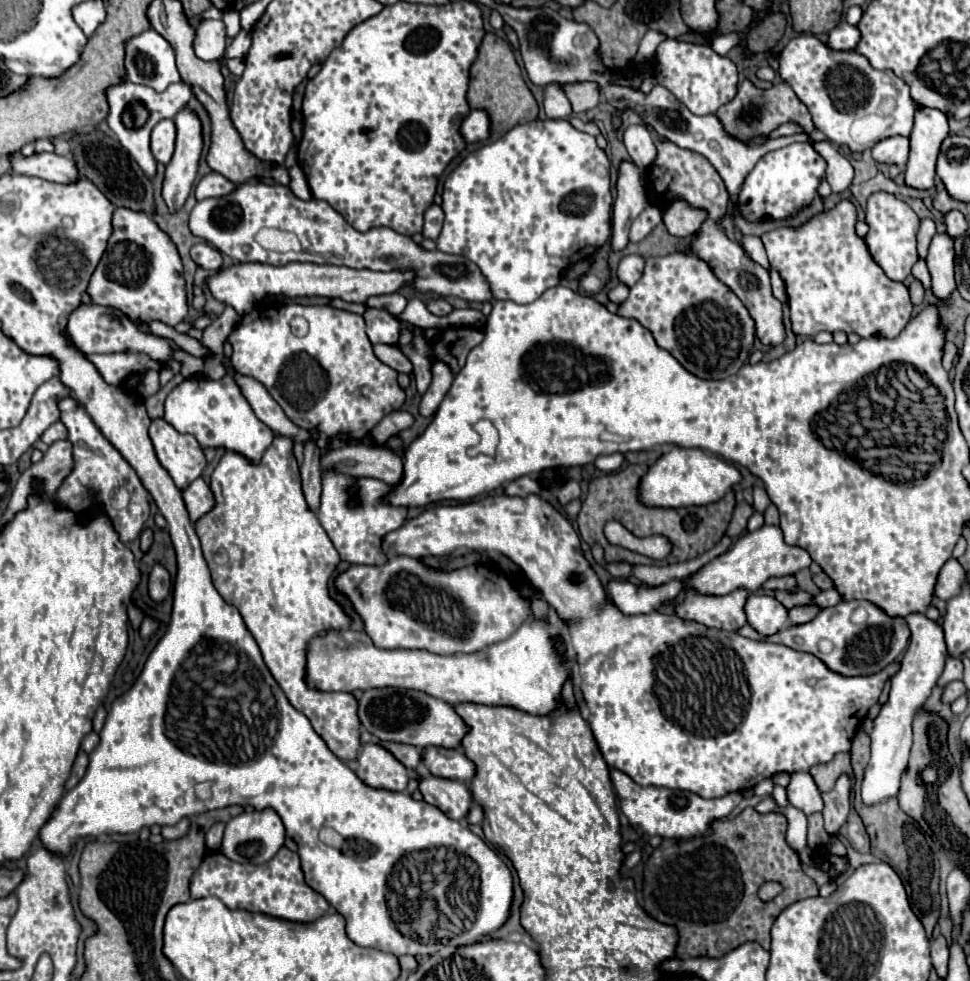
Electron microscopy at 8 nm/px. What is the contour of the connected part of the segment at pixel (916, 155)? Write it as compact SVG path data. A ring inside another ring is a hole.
M918 109L910 133L910 157L904 171L904 183L914 189L934 187L934 167L940 145L948 135L948 119L938 109Z

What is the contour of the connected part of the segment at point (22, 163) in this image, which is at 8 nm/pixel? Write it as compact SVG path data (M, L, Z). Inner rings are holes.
M20 151L8 155L12 173L34 175L54 183L72 183L78 177L76 163L70 157L60 157L56 153L34 153L24 157Z

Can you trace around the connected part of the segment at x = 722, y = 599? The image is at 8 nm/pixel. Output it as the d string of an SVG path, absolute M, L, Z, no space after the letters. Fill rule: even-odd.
M688 589L682 603L678 603L674 611L680 619L690 619L724 631L738 631L746 625L746 599L746 589L736 589L728 595L702 595L694 589Z

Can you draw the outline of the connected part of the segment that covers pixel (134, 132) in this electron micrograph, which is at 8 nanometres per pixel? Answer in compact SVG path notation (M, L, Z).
M122 81L106 89L106 101L108 101L106 123L110 131L118 137L120 145L136 159L136 163L144 169L148 177L154 177L156 173L156 159L150 153L150 131L158 121L176 117L176 113L188 103L190 97L192 97L192 91L184 83L174 83L162 93L154 91L148 85L136 85L130 81Z

